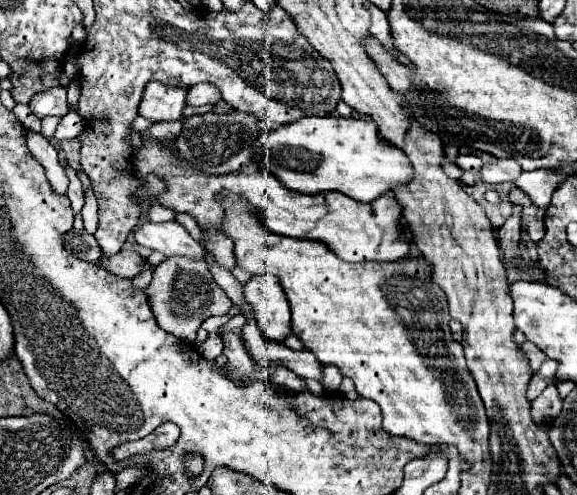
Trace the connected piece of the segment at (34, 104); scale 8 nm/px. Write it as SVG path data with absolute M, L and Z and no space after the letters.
M56 87L34 95L30 101L30 109L40 119L46 115L56 115Z

